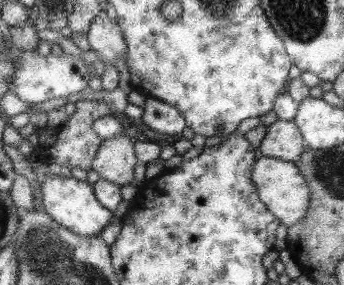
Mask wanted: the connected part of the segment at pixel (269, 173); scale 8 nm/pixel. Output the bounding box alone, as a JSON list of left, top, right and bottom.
[252,154,311,228]

